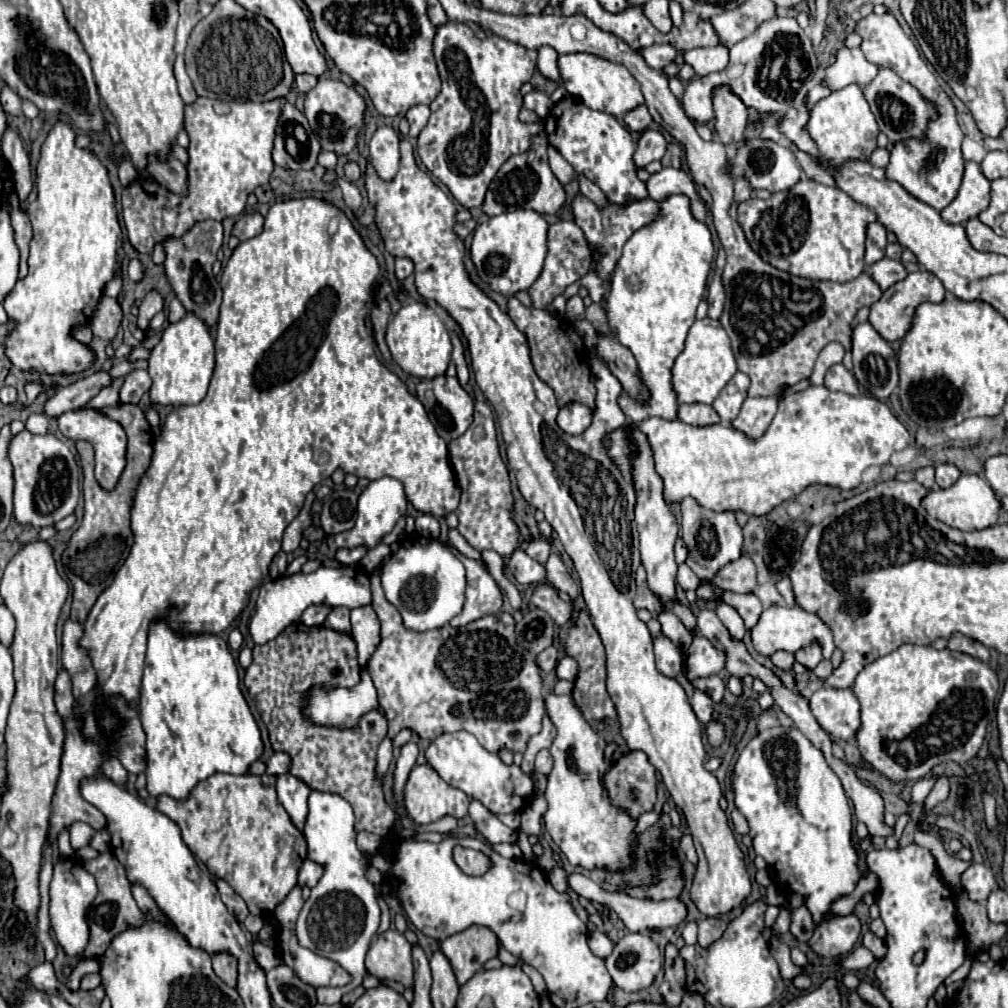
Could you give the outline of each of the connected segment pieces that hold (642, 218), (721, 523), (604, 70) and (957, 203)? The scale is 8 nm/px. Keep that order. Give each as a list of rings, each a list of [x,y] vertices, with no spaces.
[[[580,193],[572,199],[570,209],[572,209],[572,215],[574,215],[574,223],[582,229],[592,255],[602,253],[600,259],[596,261],[594,271],[606,283],[610,281],[612,271],[614,271],[614,267],[616,267],[616,263],[622,255],[622,247],[630,239],[630,235],[634,231],[638,231],[642,225],[648,225],[650,221],[654,221],[654,217],[658,217],[658,203],[652,201],[652,199],[638,199],[638,201],[624,203],[624,205],[608,201],[604,207],[598,207],[598,205],[594,205],[594,201],[590,201],[586,195]]]
[[[692,497],[682,499],[680,507],[682,507],[680,529],[682,529],[682,539],[684,539],[686,547],[688,547],[688,559],[686,559],[686,563],[688,563],[688,567],[700,579],[712,581],[714,573],[722,565],[726,565],[726,563],[730,563],[730,561],[734,561],[734,559],[740,557],[740,551],[742,551],[742,529],[736,523],[732,511],[716,513],[716,511],[704,509]]]
[[[568,53],[568,55],[558,55],[558,69],[564,89],[570,95],[578,97],[590,109],[622,117],[626,111],[644,103],[638,81],[634,81],[634,77],[624,65],[612,63],[592,53]]]
[[[968,161],[962,177],[962,185],[954,201],[940,211],[946,223],[966,223],[978,217],[990,203],[990,181],[984,177],[978,163]]]

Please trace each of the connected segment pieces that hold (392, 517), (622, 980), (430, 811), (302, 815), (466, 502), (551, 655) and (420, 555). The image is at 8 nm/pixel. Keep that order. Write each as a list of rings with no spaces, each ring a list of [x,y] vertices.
[[[382,477],[382,479],[370,481],[370,485],[358,497],[358,509],[356,509],[354,527],[340,533],[340,535],[330,535],[326,539],[330,551],[336,551],[340,547],[346,547],[346,549],[354,549],[354,547],[372,549],[372,547],[376,547],[382,541],[382,537],[394,529],[396,521],[406,515],[406,505],[408,505],[408,499],[404,495],[404,485],[398,479]]]
[[[628,933],[614,945],[604,965],[614,985],[630,993],[652,985],[656,973],[662,969],[662,955],[648,935]]]
[[[424,763],[424,765],[416,765],[410,771],[410,777],[408,777],[408,783],[404,789],[404,805],[414,823],[432,823],[444,815],[454,815],[456,819],[464,817],[468,813],[470,797],[464,791],[442,781],[440,775],[428,763]]]
[[[290,773],[278,777],[276,789],[278,789],[278,801],[288,811],[292,823],[298,829],[304,829],[304,823],[308,817],[308,795],[312,789],[304,781],[300,781],[298,777],[294,777]]]
[[[476,402],[474,407],[474,421],[468,431],[448,445],[450,463],[456,475],[456,483],[462,489],[460,505],[456,507],[458,515],[458,531],[462,537],[476,549],[492,549],[502,559],[510,557],[518,545],[518,525],[514,521],[514,497],[512,497],[511,483],[508,479],[508,469],[498,451],[494,415],[486,402]]]
[[[552,645],[550,649],[544,649],[542,653],[536,655],[536,665],[538,665],[544,673],[554,671],[556,663],[558,663],[558,649],[556,649],[554,645]]]
[[[418,533],[406,537],[400,543],[400,549],[392,553],[380,569],[386,599],[402,615],[404,627],[418,633],[444,627],[462,611],[466,587],[464,573],[466,569],[462,561],[458,561],[458,557],[442,541],[428,541]]]

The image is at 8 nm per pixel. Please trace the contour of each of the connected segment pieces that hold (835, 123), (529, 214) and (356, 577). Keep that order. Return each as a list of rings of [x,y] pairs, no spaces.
[[[848,85],[840,91],[832,91],[810,109],[806,131],[820,151],[820,165],[824,169],[838,169],[838,165],[852,159],[870,159],[872,151],[876,149],[876,135],[880,129],[874,121],[874,115],[870,113],[868,101],[862,97],[862,89],[858,85]]]
[[[518,209],[490,217],[474,231],[470,245],[470,257],[478,277],[490,285],[492,291],[512,297],[518,291],[526,291],[542,273],[546,257],[546,219],[532,209]]]
[[[320,567],[310,575],[304,575],[304,573],[284,575],[280,579],[272,579],[260,585],[256,613],[250,621],[250,635],[254,643],[262,645],[266,641],[272,641],[282,629],[286,629],[286,625],[300,621],[302,611],[310,605],[356,609],[356,607],[368,605],[370,601],[372,601],[370,581],[368,581],[368,575],[360,567],[346,567],[346,569]]]

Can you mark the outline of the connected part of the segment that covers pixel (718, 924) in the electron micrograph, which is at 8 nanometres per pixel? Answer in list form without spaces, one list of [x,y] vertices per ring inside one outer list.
[[[706,917],[698,923],[698,945],[706,947],[714,943],[726,931],[726,923],[718,917]]]

